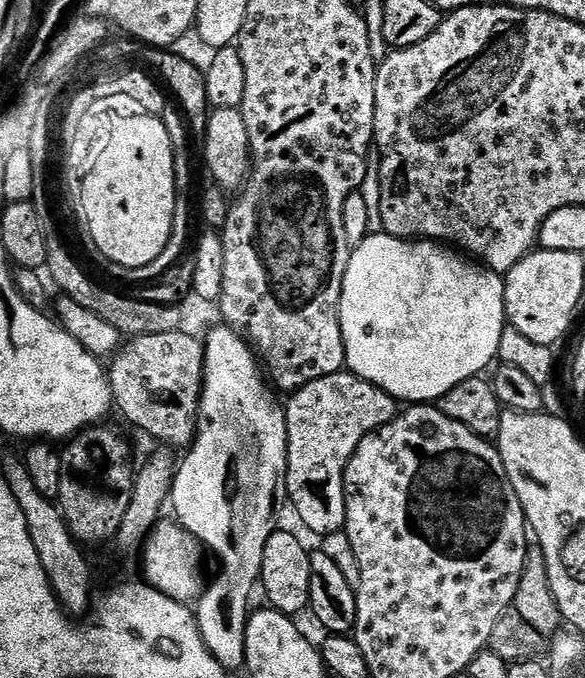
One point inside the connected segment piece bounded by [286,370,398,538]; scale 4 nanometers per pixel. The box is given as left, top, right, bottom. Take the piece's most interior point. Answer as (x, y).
(326, 419)

